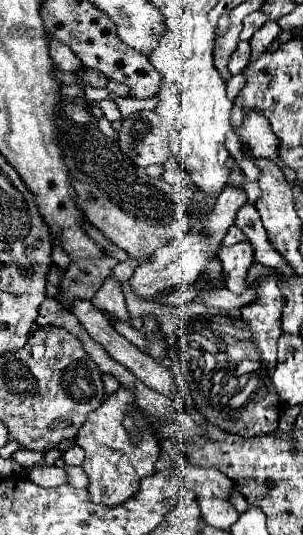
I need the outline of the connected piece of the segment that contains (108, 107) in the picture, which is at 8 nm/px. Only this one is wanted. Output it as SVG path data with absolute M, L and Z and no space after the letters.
M85 98L85 102L88 104L90 103L91 106L95 106L95 105L99 106L102 109L105 117L110 122L120 120L122 118L119 108L118 108L116 102L113 100L105 99L99 103L95 103L95 102L89 101L87 98Z

